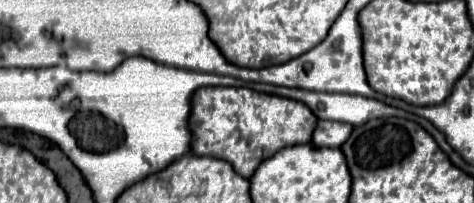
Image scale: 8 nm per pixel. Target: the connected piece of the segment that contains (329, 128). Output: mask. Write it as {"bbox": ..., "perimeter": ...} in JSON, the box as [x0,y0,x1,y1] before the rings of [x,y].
{"bbox":[312,120,354,148],"perimeter":[[[320,120],[316,130],[314,130],[314,138],[312,142],[318,146],[330,146],[330,148],[340,148],[346,138],[352,134],[354,126],[346,124],[346,122],[330,122],[330,120]]]}

